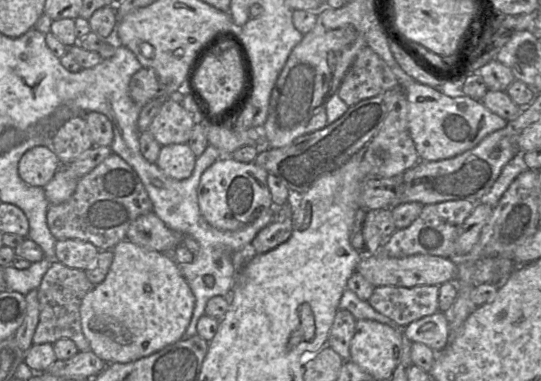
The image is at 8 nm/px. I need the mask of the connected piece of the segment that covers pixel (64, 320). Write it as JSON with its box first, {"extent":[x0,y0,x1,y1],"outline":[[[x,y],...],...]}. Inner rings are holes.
{"extent":[32,261,94,351],"outline":[[[59,261],[53,262],[38,288],[39,323],[32,343],[35,345],[54,344],[60,339],[70,339],[76,344],[79,351],[90,351],[90,343],[82,332],[80,306],[85,295],[94,286],[87,278],[85,270],[67,267]]]}

